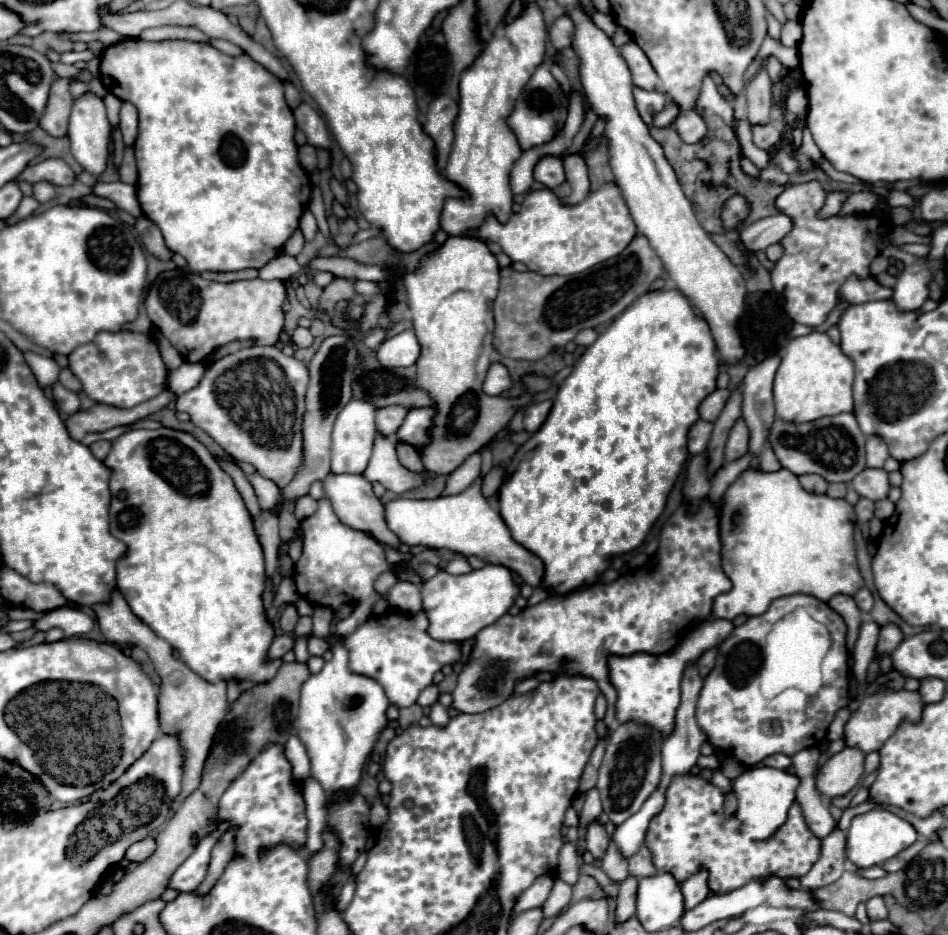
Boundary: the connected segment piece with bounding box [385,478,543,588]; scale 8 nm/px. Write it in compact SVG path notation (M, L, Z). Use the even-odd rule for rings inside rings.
M481 478L479 479L457 496L433 500L403 500L403 498L391 500L385 506L389 528L399 536L403 544L409 546L423 544L429 548L449 548L453 552L473 554L491 564L503 564L515 570L533 588L539 586L543 576L543 562L511 538L511 532L501 520L497 508L483 498Z

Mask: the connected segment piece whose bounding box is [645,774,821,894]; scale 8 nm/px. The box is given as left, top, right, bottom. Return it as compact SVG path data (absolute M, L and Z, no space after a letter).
M699 774L675 776L665 792L663 810L649 822L645 846L651 850L651 860L657 872L669 872L677 882L705 870L709 874L709 890L733 892L749 880L761 876L781 876L781 880L801 878L821 856L821 840L809 830L799 802L789 808L789 820L769 840L749 840L741 832L741 822L735 814L725 816L725 794L713 782Z

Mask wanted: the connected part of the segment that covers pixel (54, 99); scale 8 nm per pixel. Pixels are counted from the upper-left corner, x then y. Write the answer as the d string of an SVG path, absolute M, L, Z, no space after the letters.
M57 78L51 86L49 94L49 104L47 110L41 118L41 128L55 138L67 136L67 122L69 122L69 112L73 104L73 96L69 92L69 78Z

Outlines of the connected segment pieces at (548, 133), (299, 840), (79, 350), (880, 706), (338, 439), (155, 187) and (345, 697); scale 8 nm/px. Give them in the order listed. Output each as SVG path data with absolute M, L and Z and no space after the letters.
M555 54L553 58L545 60L537 70L535 74L531 76L531 80L525 84L519 100L515 102L515 108L507 120L507 124L511 126L511 130L515 132L517 140L519 140L519 146L523 150L527 148L533 148L533 146L539 146L543 142L549 142L563 126L565 122L565 112L567 112L567 104L565 104L565 96L559 88L559 84L555 82L555 78L551 76L551 66L557 64L557 58L559 54Z
M267 746L249 764L249 768L233 780L219 802L219 820L231 820L231 824L241 826L237 836L237 852L249 860L257 860L261 846L273 846L279 842L285 842L295 850L303 848L307 828L305 804L301 786L291 782L291 766L281 746Z
M131 330L97 332L95 342L81 344L69 354L69 368L91 400L117 408L133 408L163 392L167 384L167 368L153 338Z
M885 688L885 690L875 692L875 694L865 694L861 706L851 714L851 718L845 724L845 732L843 732L845 744L857 746L865 754L879 750L883 746L883 742L897 730L897 726L903 720L913 720L913 722L919 720L921 708L923 708L923 702L921 702L921 696L917 692Z
M351 400L339 412L333 428L333 446L331 446L331 472L333 474L361 474L371 458L373 438L377 434L375 426L377 408L369 400Z
M125 38L109 48L103 50L101 54L101 64L99 64L99 74L101 82L107 88L107 76L109 76L109 92L115 94L117 98L135 104L139 112L139 134L135 140L135 158L137 158L137 198L141 204L141 210L149 220L153 220L159 228L161 234L165 236L165 244L169 244L169 250L181 254L189 268L193 272L231 272L231 270L245 270L245 268L261 268L269 260L273 260L283 244L293 236L297 230L299 218L305 210L305 206L311 200L311 188L313 184L309 182L309 174L299 166L297 158L297 146L295 146L295 118L291 108L285 102L285 90L283 82L267 72L261 64L251 60L247 54L241 56L227 56L221 50L207 46L205 42L191 42L191 40L163 40L163 42L147 42L141 38Z
M335 640L331 652L333 652L333 658L323 666L323 670L319 674L309 676L309 680L303 684L301 702L299 702L299 738L305 744L311 758L311 776L321 782L327 796L331 796L335 790L341 790L341 788L353 790L359 784L363 764L367 762L367 756L377 736L387 724L385 710L389 706L389 700L381 684L377 684L377 680L355 674L349 668L349 650L345 648L343 640Z

